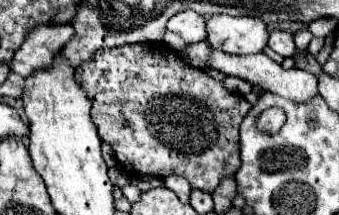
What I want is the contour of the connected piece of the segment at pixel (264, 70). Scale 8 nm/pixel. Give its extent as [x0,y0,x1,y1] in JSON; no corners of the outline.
[210,50,318,104]

